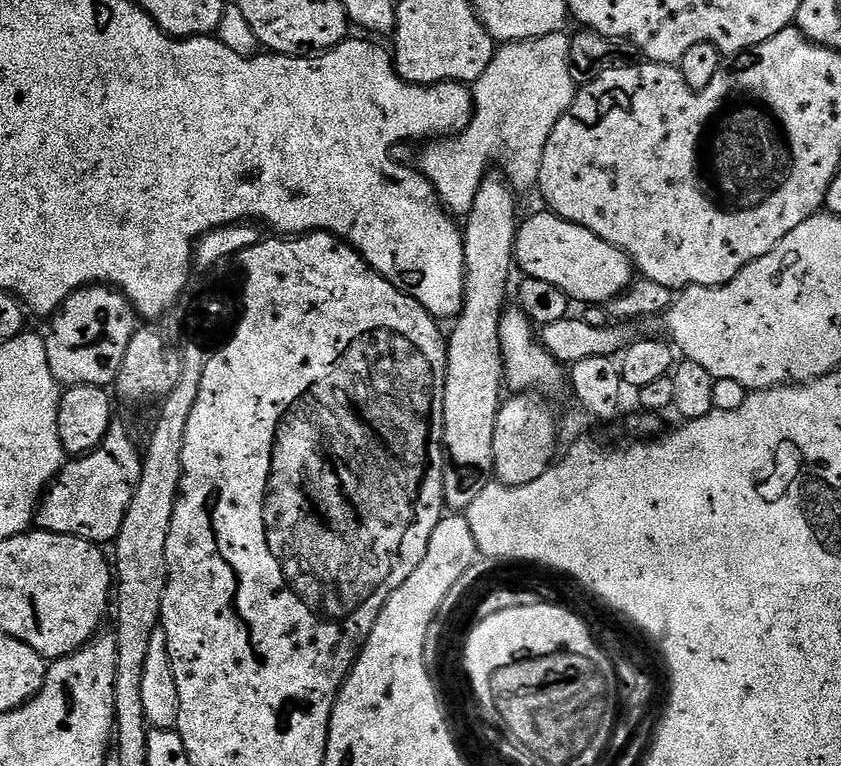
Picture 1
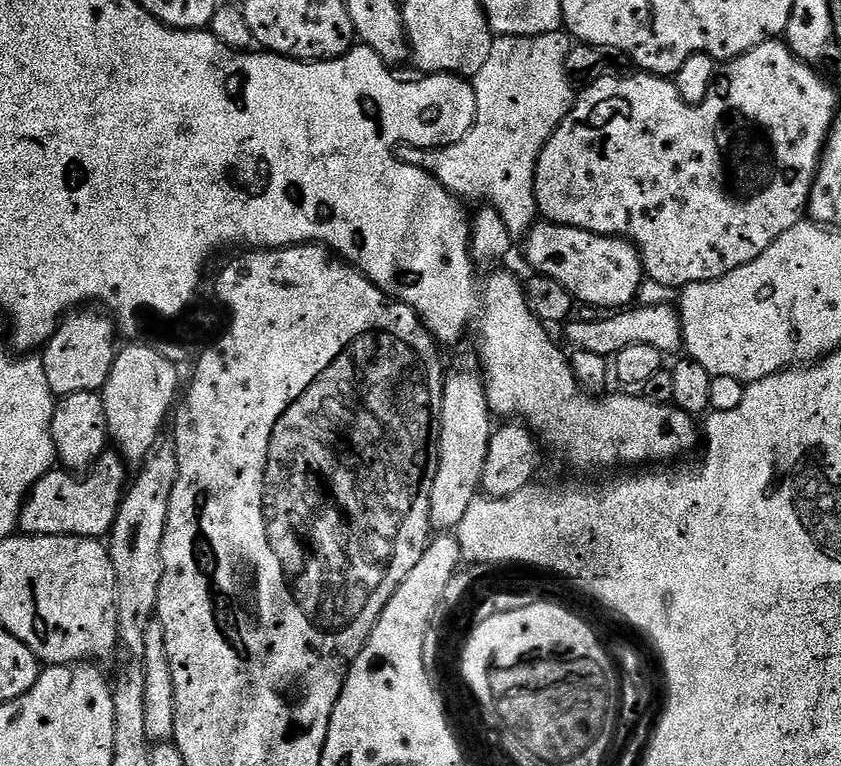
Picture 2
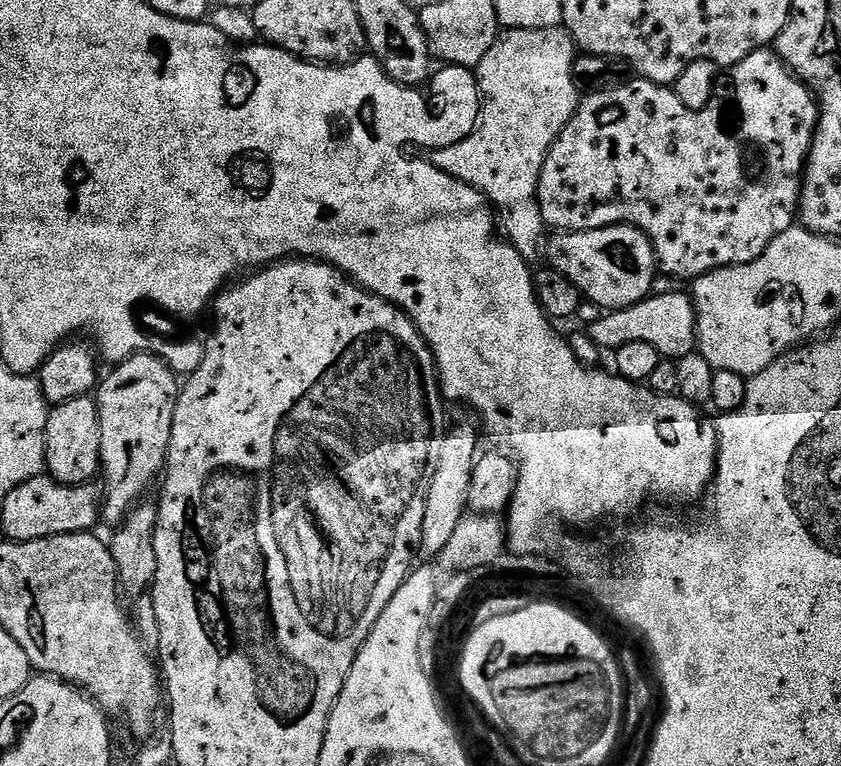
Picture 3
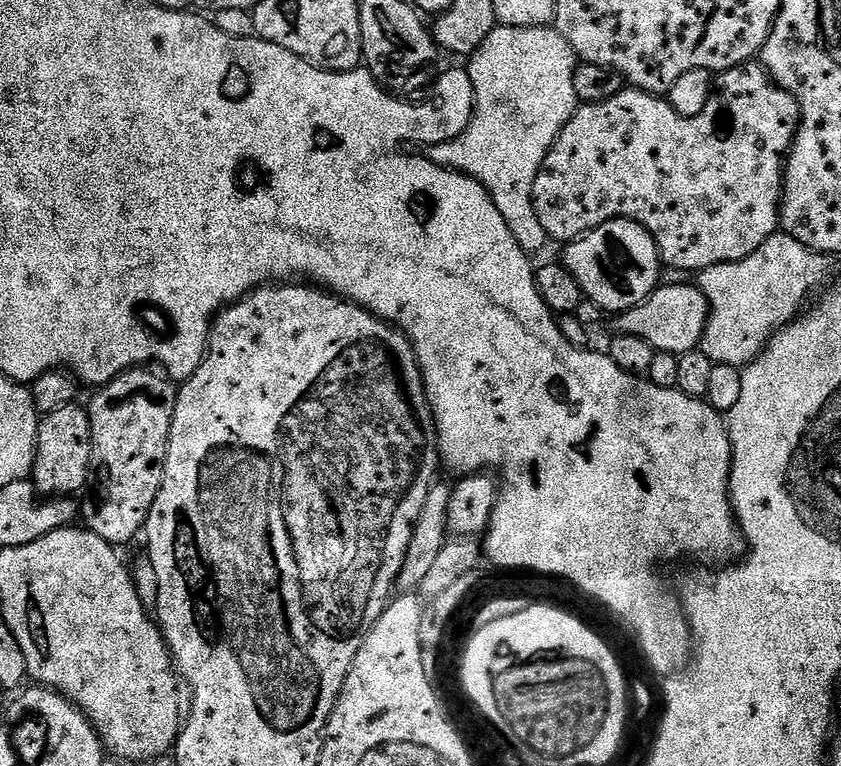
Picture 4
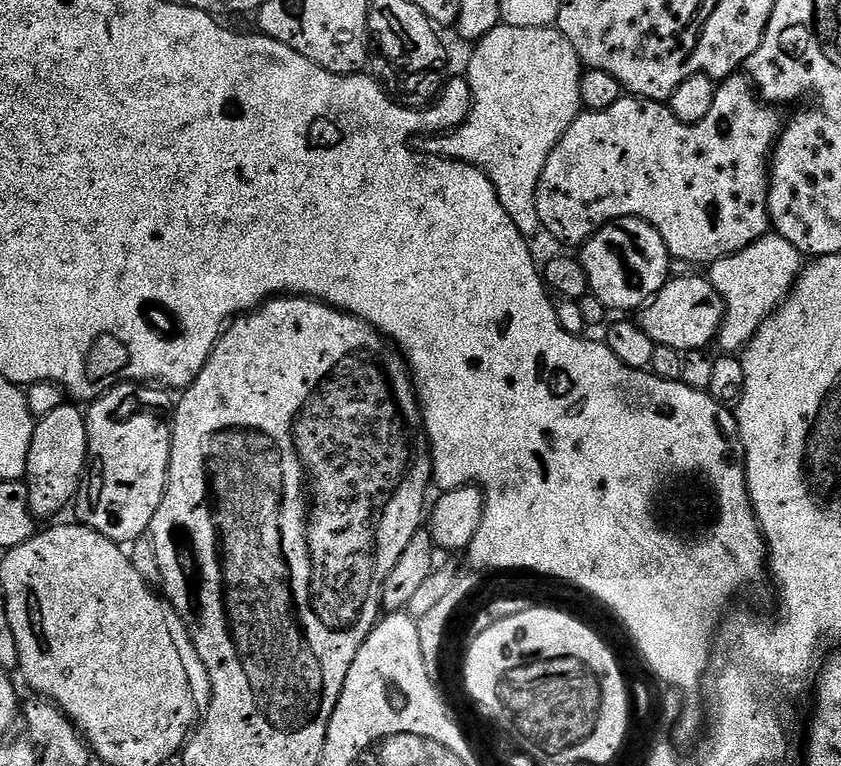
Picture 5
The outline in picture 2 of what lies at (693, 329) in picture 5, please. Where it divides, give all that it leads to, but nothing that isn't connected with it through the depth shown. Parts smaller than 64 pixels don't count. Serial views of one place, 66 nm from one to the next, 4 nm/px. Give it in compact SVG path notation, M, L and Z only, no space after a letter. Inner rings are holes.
M648 304L645 308L636 307L629 306L623 310L613 311L598 322L573 319L563 329L564 336L573 344L571 347L577 352L589 352L609 358L614 358L619 352L626 350L626 346L654 346L654 350L665 354L676 351L679 353L683 349L684 335L680 313L673 305L672 308L668 304Z

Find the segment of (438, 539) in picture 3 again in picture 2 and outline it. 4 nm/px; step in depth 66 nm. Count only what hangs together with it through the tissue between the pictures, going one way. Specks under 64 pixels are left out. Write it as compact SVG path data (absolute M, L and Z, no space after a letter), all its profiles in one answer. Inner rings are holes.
M460 360L456 369L447 373L444 382L444 397L442 398L442 418L440 419L440 457L438 470L434 478L434 490L430 496L430 522L433 529L440 534L451 533L462 522L466 510L481 495L482 474L486 466L486 454L492 441L494 431L494 414L488 405L488 396L484 392L484 378L477 365L468 360Z

